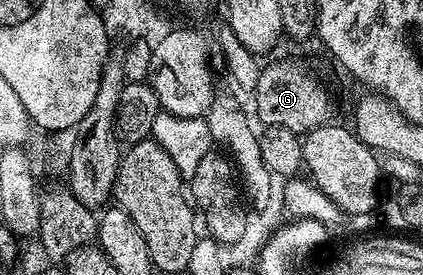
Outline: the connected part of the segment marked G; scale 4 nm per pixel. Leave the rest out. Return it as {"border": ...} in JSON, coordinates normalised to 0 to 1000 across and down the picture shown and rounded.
{"border":[[[645,225],[638,240],[629,236],[608,295],[603,353],[608,353],[605,425],[617,425],[629,462],[657,458],[683,469],[697,491],[719,495],[733,473],[766,458],[785,433],[778,425],[787,415],[787,356],[768,331],[766,305],[745,273],[728,269],[716,244],[700,240],[693,225]]]}

